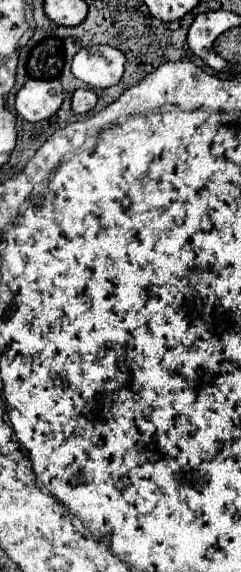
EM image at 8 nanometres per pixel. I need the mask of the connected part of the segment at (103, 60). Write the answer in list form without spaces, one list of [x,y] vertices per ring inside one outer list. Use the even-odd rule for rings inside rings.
[[[93,45],[73,57],[73,75],[93,89],[105,89],[123,77],[125,55],[111,45]]]

